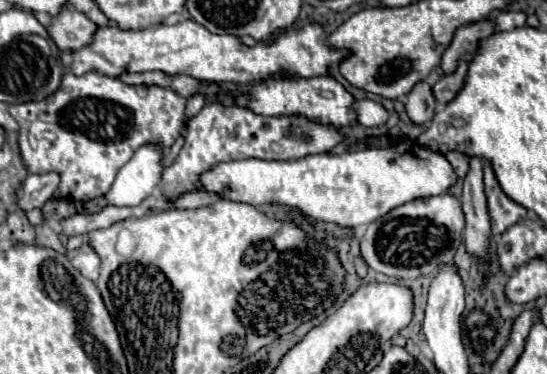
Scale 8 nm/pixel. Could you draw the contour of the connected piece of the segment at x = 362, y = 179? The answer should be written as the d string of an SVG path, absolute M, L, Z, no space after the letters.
M400 140L384 148L350 150L344 154L312 154L300 160L234 160L212 166L202 172L200 190L240 200L252 206L276 202L300 208L304 214L346 228L356 228L378 220L392 208L416 198L438 196L446 192L456 174L448 160L412 140Z

